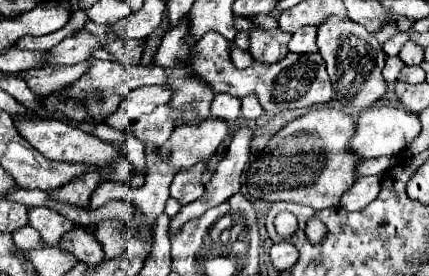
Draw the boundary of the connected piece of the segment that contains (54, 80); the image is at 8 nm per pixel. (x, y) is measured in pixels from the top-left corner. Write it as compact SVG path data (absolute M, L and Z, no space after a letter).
M77 63L77 65L47 65L45 69L29 69L29 73L19 73L17 77L21 77L33 93L45 95L45 93L55 93L55 91L71 85L85 71L87 71L85 63Z

